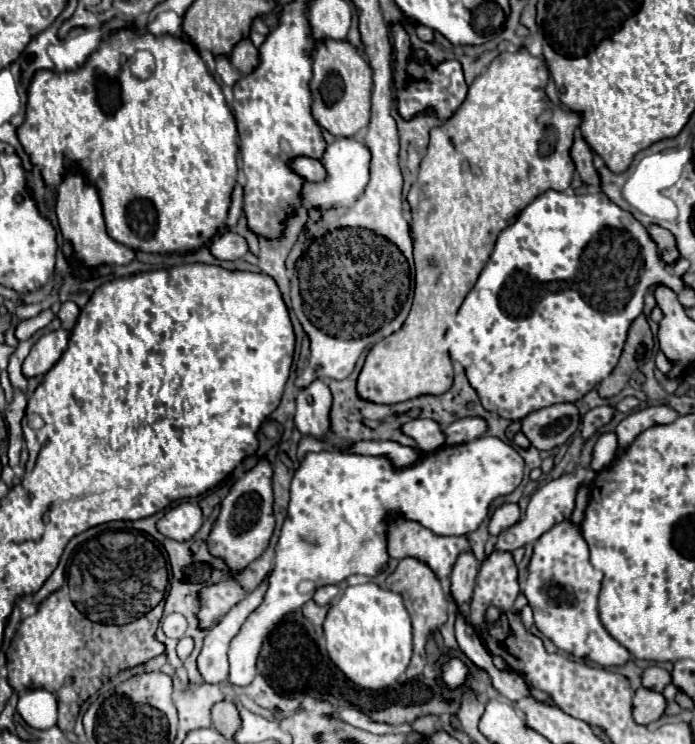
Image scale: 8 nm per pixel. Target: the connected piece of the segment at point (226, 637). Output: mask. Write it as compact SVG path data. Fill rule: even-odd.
M260 585L254 593L246 595L238 605L234 605L234 609L222 615L204 637L204 647L198 655L198 671L206 683L222 683L228 679L228 643L238 633L248 613L252 613L262 603L264 589L266 585Z

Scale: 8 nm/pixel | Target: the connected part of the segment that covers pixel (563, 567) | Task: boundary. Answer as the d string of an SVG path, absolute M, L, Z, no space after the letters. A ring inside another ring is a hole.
M562 521L536 541L522 591L534 611L536 627L552 639L560 651L580 659L590 659L602 667L624 665L630 653L610 637L598 617L596 601L600 581L602 573L590 565L588 545L580 535L580 529L570 521Z

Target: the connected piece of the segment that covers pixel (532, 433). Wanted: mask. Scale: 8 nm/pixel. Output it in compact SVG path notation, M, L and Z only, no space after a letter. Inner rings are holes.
M560 403L530 413L522 419L522 433L536 449L554 449L564 445L578 429L580 413L574 403Z

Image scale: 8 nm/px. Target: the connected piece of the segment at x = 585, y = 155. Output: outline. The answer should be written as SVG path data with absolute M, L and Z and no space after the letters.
M582 137L574 139L572 149L570 149L570 155L572 155L572 161L574 161L576 171L580 173L582 181L588 183L588 185L598 187L598 185L600 185L598 173L596 173L596 169L594 169L594 165L592 165L592 155L594 155L594 153L592 153L592 149L588 147L588 143L586 143Z

